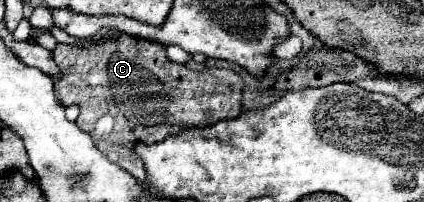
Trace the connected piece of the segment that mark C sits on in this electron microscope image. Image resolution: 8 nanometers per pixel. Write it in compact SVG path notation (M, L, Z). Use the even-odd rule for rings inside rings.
M124 32L118 34L116 38L108 38L88 46L56 44L56 48L52 50L52 58L60 68L60 76L52 76L58 104L80 106L80 116L76 120L76 126L92 136L96 148L104 152L104 156L108 156L112 162L116 162L120 168L140 178L142 182L146 180L146 174L140 158L132 154L132 142L140 140L152 144L184 128L184 124L210 126L216 120L236 118L242 108L242 80L232 70L216 67L205 67L202 72L190 70L184 64L176 64L168 60L166 48L162 44L140 40Z

